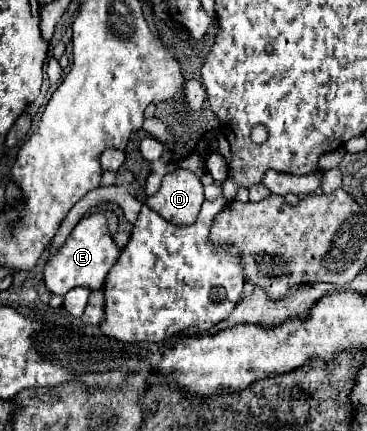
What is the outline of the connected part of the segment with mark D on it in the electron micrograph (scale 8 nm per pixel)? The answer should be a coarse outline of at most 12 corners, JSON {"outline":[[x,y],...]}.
{"outline":[[188,169],[164,175],[146,205],[174,225],[192,225],[204,203]]}

